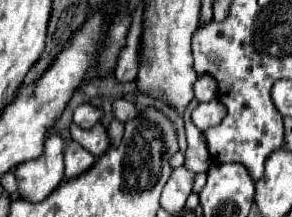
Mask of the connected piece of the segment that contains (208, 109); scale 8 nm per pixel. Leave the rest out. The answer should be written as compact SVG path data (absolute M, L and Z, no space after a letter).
M212 99L208 103L200 103L192 111L192 123L200 129L206 131L208 127L218 125L226 117L226 107L220 103L220 99Z

